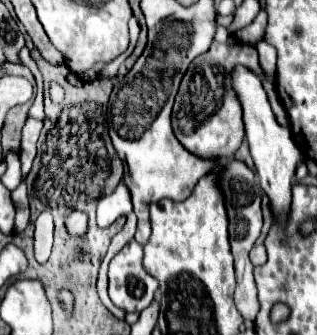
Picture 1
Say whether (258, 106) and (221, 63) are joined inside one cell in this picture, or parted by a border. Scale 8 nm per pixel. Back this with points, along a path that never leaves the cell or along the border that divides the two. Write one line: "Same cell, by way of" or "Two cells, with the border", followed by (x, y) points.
Two cells, with the border (242, 117), (242, 107), (240, 102), (238, 102), (237, 94), (233, 91), (230, 72), (231, 69), (234, 69), (234, 66), (244, 65), (256, 74)

